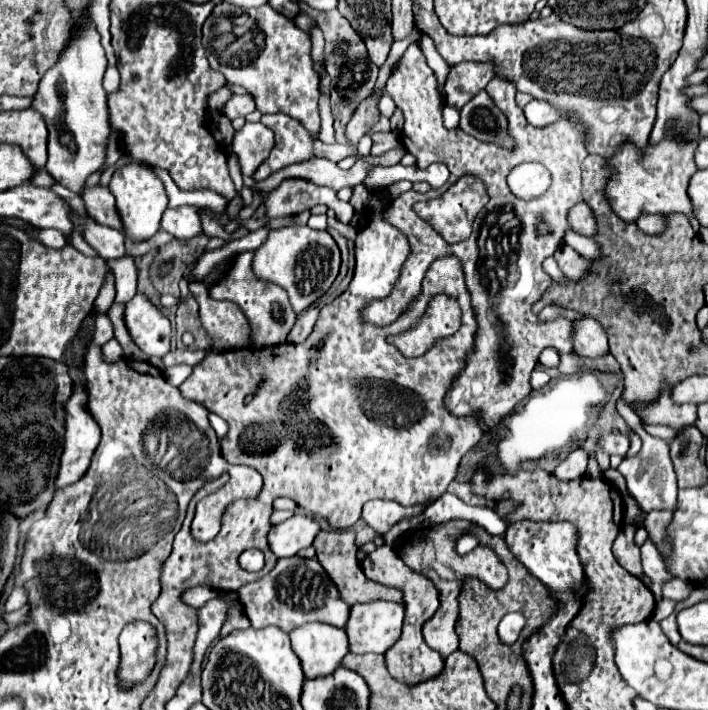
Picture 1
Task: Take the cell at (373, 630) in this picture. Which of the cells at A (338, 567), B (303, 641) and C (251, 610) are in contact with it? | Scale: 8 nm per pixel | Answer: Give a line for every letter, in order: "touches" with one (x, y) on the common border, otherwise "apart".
A: touches (377, 599)
B: touches (347, 639)
C: touches (348, 617)

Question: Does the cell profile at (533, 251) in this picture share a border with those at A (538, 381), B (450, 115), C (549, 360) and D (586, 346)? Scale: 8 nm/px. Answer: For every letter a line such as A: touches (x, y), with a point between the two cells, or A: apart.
A: touches (530, 379)
B: touches (442, 120)
C: touches (549, 347)
D: touches (571, 338)

